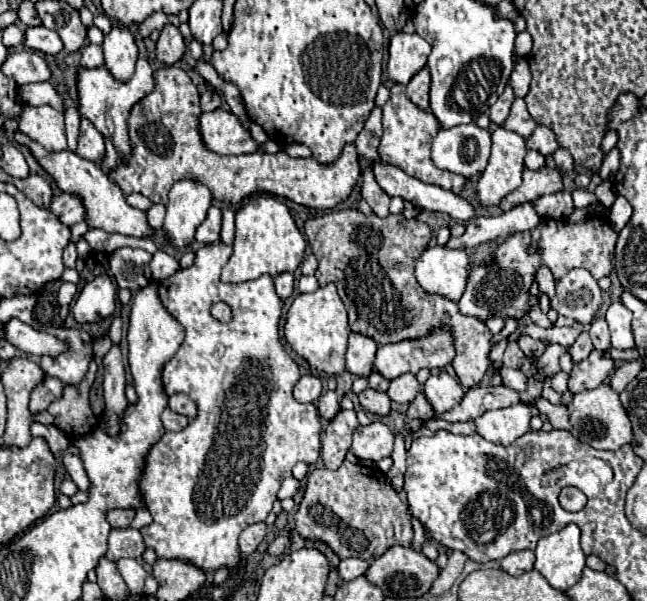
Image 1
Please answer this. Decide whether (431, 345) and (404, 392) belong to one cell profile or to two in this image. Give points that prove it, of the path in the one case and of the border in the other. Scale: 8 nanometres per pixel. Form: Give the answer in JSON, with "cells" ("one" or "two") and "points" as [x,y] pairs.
{"cells":"two","points":[[390,382],[393,379],[396,379],[397,377],[404,375],[405,373],[416,374]]}

